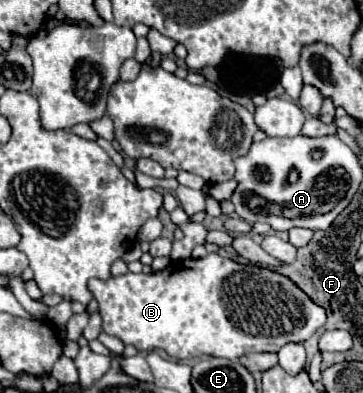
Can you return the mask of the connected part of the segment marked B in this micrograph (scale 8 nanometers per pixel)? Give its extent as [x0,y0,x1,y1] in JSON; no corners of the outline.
[88,253,326,359]

